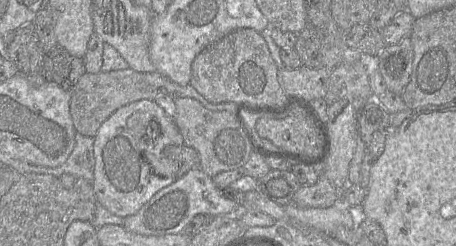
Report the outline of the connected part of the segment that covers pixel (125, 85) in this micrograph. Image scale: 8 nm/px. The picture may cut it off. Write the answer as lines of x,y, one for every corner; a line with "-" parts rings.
130,67
124,70
108,72
85,72
79,78
78,82
69,89
71,93
70,113
76,131
84,136
94,138
102,123
107,120
118,108
142,99
154,100
158,95
166,95
167,83
170,81
171,80
167,76
159,73
158,71
138,72

